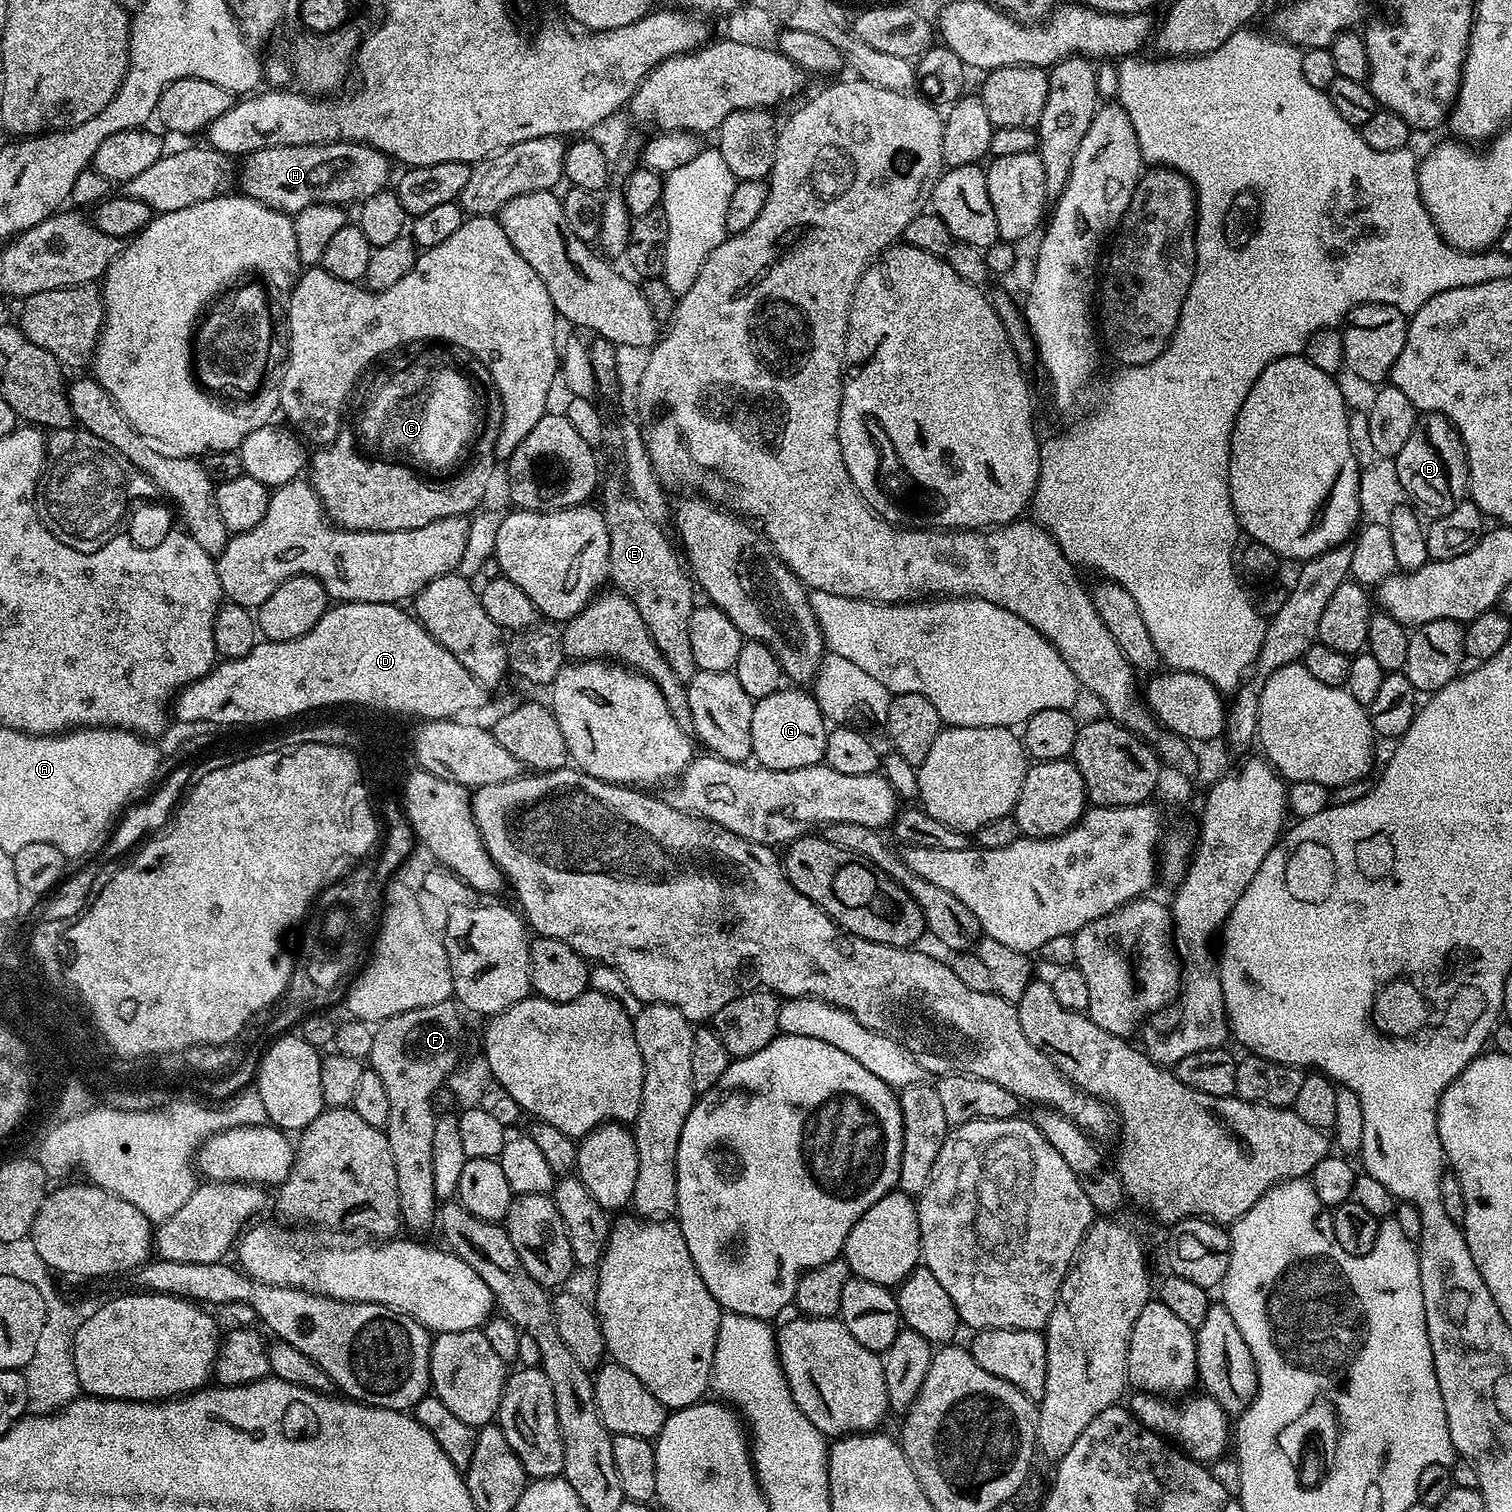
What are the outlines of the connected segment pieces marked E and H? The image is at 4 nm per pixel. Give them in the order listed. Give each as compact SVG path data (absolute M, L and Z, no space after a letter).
M619 475L612 476L605 484L603 481L602 492L603 488L602 511L610 534L608 575L611 583L616 583L613 585L634 602L638 614L642 614L642 622L646 622L650 630L650 638L654 638L654 644L662 650L662 658L670 662L670 670L674 670L678 679L690 681L698 670L694 650L690 647L693 581L677 549L676 552L672 549L667 534L656 525L659 524L657 517L632 497L623 479Z
M337 142L306 146L270 146L266 150L249 152L243 157L243 195L254 198L279 212L295 214L311 204L355 205L389 187L388 175L393 161L371 148L369 144Z

